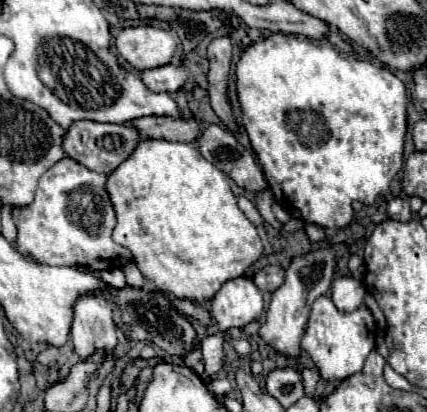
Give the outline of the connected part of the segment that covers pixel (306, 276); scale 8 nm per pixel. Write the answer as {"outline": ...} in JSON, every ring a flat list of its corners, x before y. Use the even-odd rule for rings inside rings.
{"outline":[[330,243,328,247,312,249,306,255,292,257,288,267,284,269,284,283,278,291,274,291,272,303,266,311,266,323,260,327,260,337,270,343,276,351,282,355,300,355,300,335,304,335,304,323,308,319,308,307,312,305,312,299,318,299,328,293,332,275,336,271,336,265,340,257,350,249,350,245,344,243],[326,287,326,289,324,289]]}

